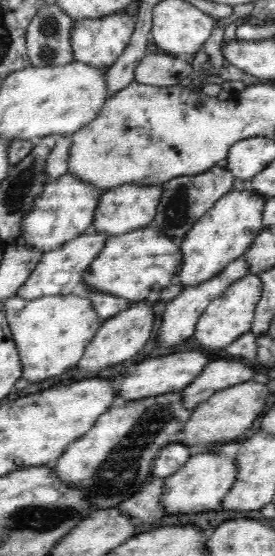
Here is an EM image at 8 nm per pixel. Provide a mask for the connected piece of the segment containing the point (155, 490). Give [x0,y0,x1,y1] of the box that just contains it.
[118,477,166,524]

